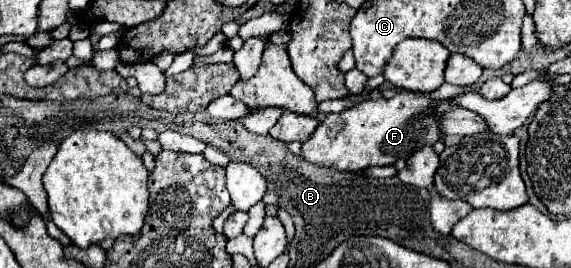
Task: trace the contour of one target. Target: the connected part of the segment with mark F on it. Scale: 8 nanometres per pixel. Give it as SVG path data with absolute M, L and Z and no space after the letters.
M396 94L392 100L384 100L384 98L380 98L380 100L366 100L366 102L360 102L358 106L354 106L354 108L350 108L350 110L344 110L344 112L340 112L340 114L326 114L326 116L322 118L322 126L318 126L318 130L310 136L310 140L306 140L306 142L302 144L300 158L306 160L306 162L312 162L312 164L318 164L318 166L326 166L326 168L338 170L338 172L360 172L360 170L364 170L364 168L368 168L368 166L390 166L390 164L394 164L394 162L400 160L400 158L408 158L418 146L434 144L434 142L438 140L440 130L438 130L438 126L436 126L436 122L434 122L434 114L426 114L426 106L430 106L430 102L434 102L434 100L430 100L428 96Z

